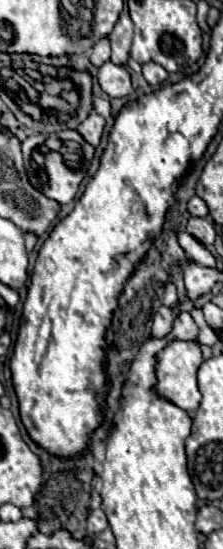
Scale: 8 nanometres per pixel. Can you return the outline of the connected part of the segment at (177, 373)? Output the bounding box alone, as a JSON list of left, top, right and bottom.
[155,341,203,413]

